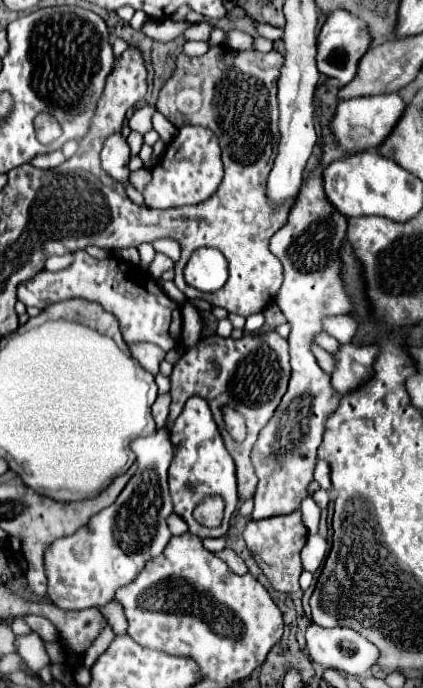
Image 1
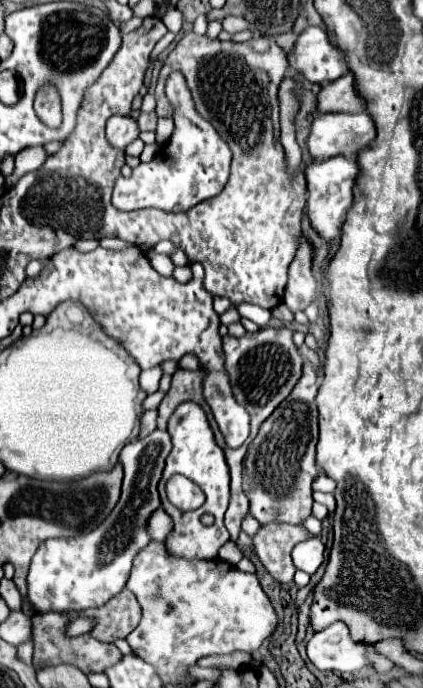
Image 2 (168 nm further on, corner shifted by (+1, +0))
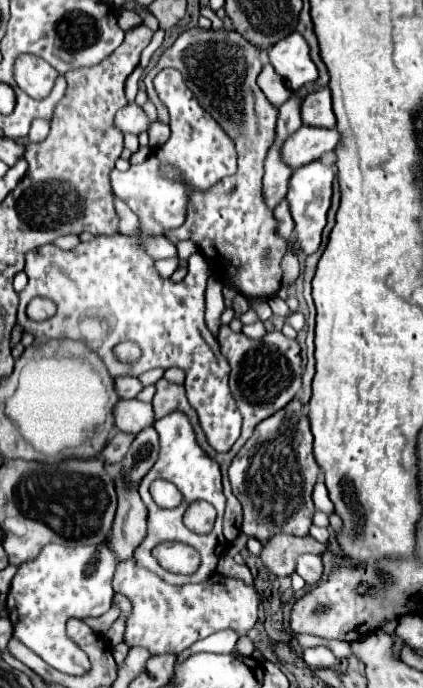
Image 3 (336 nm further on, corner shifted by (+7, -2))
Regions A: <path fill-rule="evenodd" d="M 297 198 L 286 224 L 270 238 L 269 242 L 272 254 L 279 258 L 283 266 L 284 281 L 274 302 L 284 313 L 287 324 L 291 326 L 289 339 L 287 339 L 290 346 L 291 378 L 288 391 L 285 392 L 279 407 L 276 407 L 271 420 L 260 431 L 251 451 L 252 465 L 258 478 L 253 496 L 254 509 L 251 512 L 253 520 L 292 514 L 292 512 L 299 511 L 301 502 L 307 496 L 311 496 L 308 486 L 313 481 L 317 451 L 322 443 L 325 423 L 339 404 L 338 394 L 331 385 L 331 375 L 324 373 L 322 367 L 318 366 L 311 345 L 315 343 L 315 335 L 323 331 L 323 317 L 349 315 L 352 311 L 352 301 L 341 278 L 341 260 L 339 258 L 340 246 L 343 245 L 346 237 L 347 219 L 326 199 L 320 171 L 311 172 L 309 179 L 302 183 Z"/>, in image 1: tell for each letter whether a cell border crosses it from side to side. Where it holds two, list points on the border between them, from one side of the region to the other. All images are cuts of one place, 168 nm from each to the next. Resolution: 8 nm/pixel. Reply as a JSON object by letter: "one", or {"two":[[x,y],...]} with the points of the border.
{"A":"one"}

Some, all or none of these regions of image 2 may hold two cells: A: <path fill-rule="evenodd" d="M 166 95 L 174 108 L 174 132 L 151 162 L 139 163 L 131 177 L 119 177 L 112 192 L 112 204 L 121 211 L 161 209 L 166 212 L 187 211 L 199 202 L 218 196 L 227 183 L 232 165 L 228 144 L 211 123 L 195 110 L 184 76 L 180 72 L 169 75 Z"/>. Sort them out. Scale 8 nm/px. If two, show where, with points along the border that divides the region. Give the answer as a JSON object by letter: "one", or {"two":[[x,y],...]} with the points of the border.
{"A":"one"}

